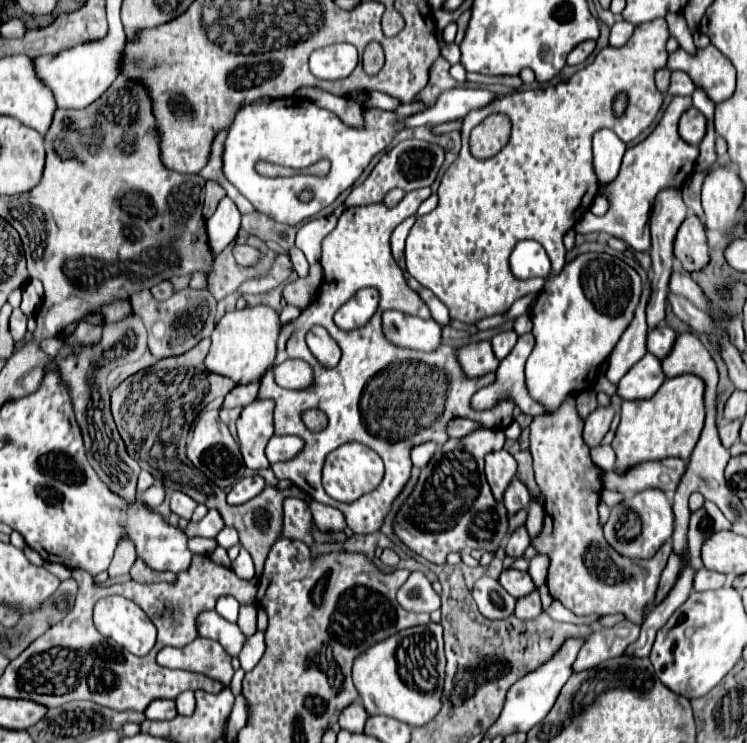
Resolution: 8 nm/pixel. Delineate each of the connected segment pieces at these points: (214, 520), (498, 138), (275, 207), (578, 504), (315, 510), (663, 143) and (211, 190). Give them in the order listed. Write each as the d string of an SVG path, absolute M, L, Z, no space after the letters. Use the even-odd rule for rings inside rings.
M209 509L209 513L207 513L201 521L197 521L197 523L189 521L189 525L185 527L185 533L187 533L189 539L193 539L193 537L215 539L215 535L217 535L223 527L225 527L225 523L223 523L221 515L219 515L217 511L213 511L213 509Z
M492 114L473 129L470 136L470 151L477 159L497 155L509 141L511 121L504 114Z
M301 97L273 99L261 105L243 107L235 113L233 123L227 129L227 139L223 145L223 175L231 185L245 195L259 213L269 215L271 219L287 225L297 225L327 205L331 205L345 189L349 189L363 169L371 163L371 159L381 153L397 131L403 127L397 125L397 115L381 109L365 109L365 129L351 129L343 125L343 121L327 111ZM327 157L331 161L331 171L325 177L313 175L295 175L295 177L263 177L255 171L255 163L259 159L277 163L291 169L303 169ZM313 187L313 201L301 203L297 195L305 189Z
M569 397L557 413L535 417L531 423L533 471L545 497L543 529L531 545L537 549L537 555L549 557L549 593L569 611L575 615L623 613L629 621L641 625L643 609L653 603L659 575L673 551L671 541L665 541L651 559L637 561L621 557L605 541L597 513L603 491L601 469L589 457L589 447L583 441L583 425L585 421L575 409L575 397Z
M311 501L309 507L311 507L313 519L315 519L319 529L325 529L325 531L331 531L331 529L343 531L345 529L345 519L343 519L343 513L339 509L327 507L327 505L317 503L317 501Z
M675 97L671 101L671 105L667 107L659 125L653 129L653 133L645 141L641 141L625 151L619 175L609 185L605 185L601 191L601 195L605 195L609 199L609 211L603 217L585 213L583 219L575 225L577 233L605 231L613 237L627 241L631 245L631 249L635 249L635 251L647 251L650 248L650 213L657 193L663 187L667 187L667 183L675 183L677 187L683 185L689 179L689 175L693 173L697 155L699 155L699 149L695 145L681 141L681 137L677 133L679 117L689 107L691 107L691 97Z
M209 181L209 183L207 183L205 205L203 205L203 217L205 217L205 219L209 219L209 217L215 213L215 209L217 209L217 203L219 203L223 197L225 197L225 191L223 191L223 189L221 189L217 183Z

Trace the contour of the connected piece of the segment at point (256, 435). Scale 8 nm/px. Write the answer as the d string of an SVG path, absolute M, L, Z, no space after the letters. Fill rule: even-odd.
M253 401L243 407L237 419L237 437L245 465L249 469L267 469L265 445L273 435L273 401Z

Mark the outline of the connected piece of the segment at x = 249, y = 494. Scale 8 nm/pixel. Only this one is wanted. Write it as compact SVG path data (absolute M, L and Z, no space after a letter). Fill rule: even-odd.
M255 475L255 477L245 477L241 479L239 483L233 485L233 489L229 491L229 497L227 497L227 503L229 505L241 505L241 503L247 503L249 499L257 497L265 487L265 481L263 477Z

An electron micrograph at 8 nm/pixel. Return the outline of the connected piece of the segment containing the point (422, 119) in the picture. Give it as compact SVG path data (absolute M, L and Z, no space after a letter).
M465 87L447 89L427 109L401 119L401 125L421 127L421 125L437 125L437 123L463 119L469 111L479 109L479 107L491 103L493 99L495 99L495 95L485 89L465 89Z

